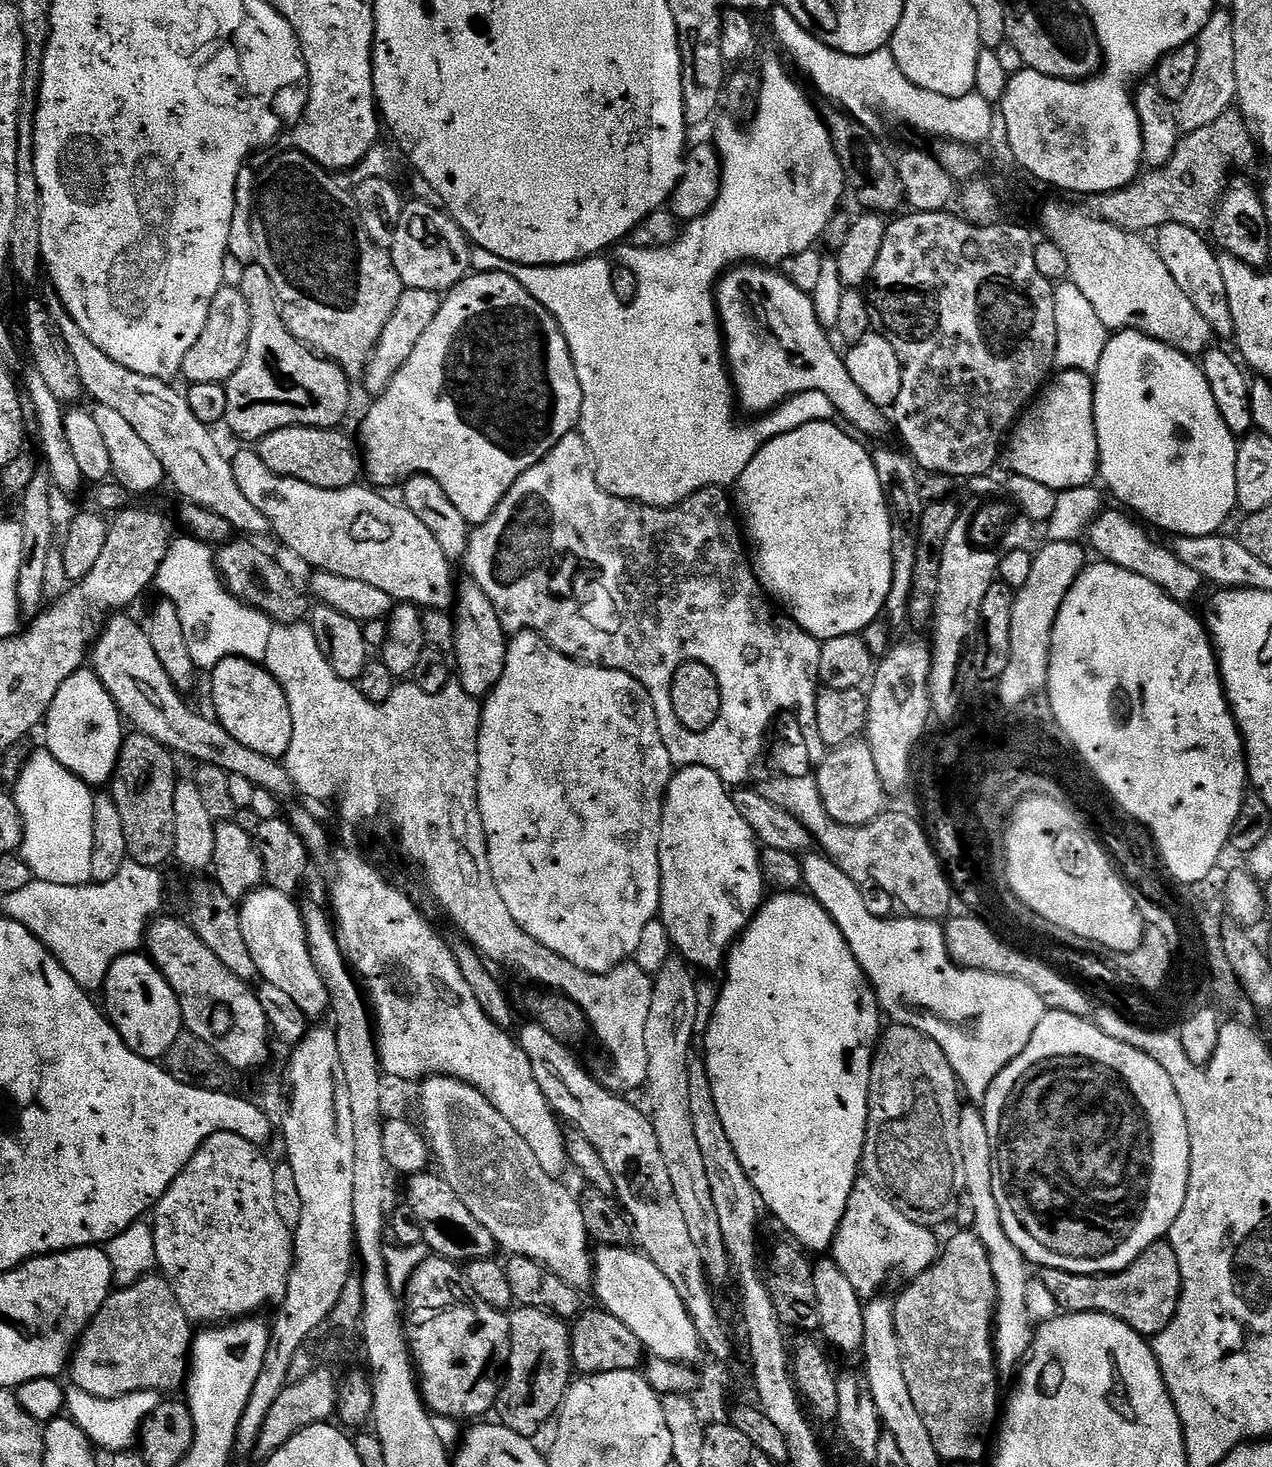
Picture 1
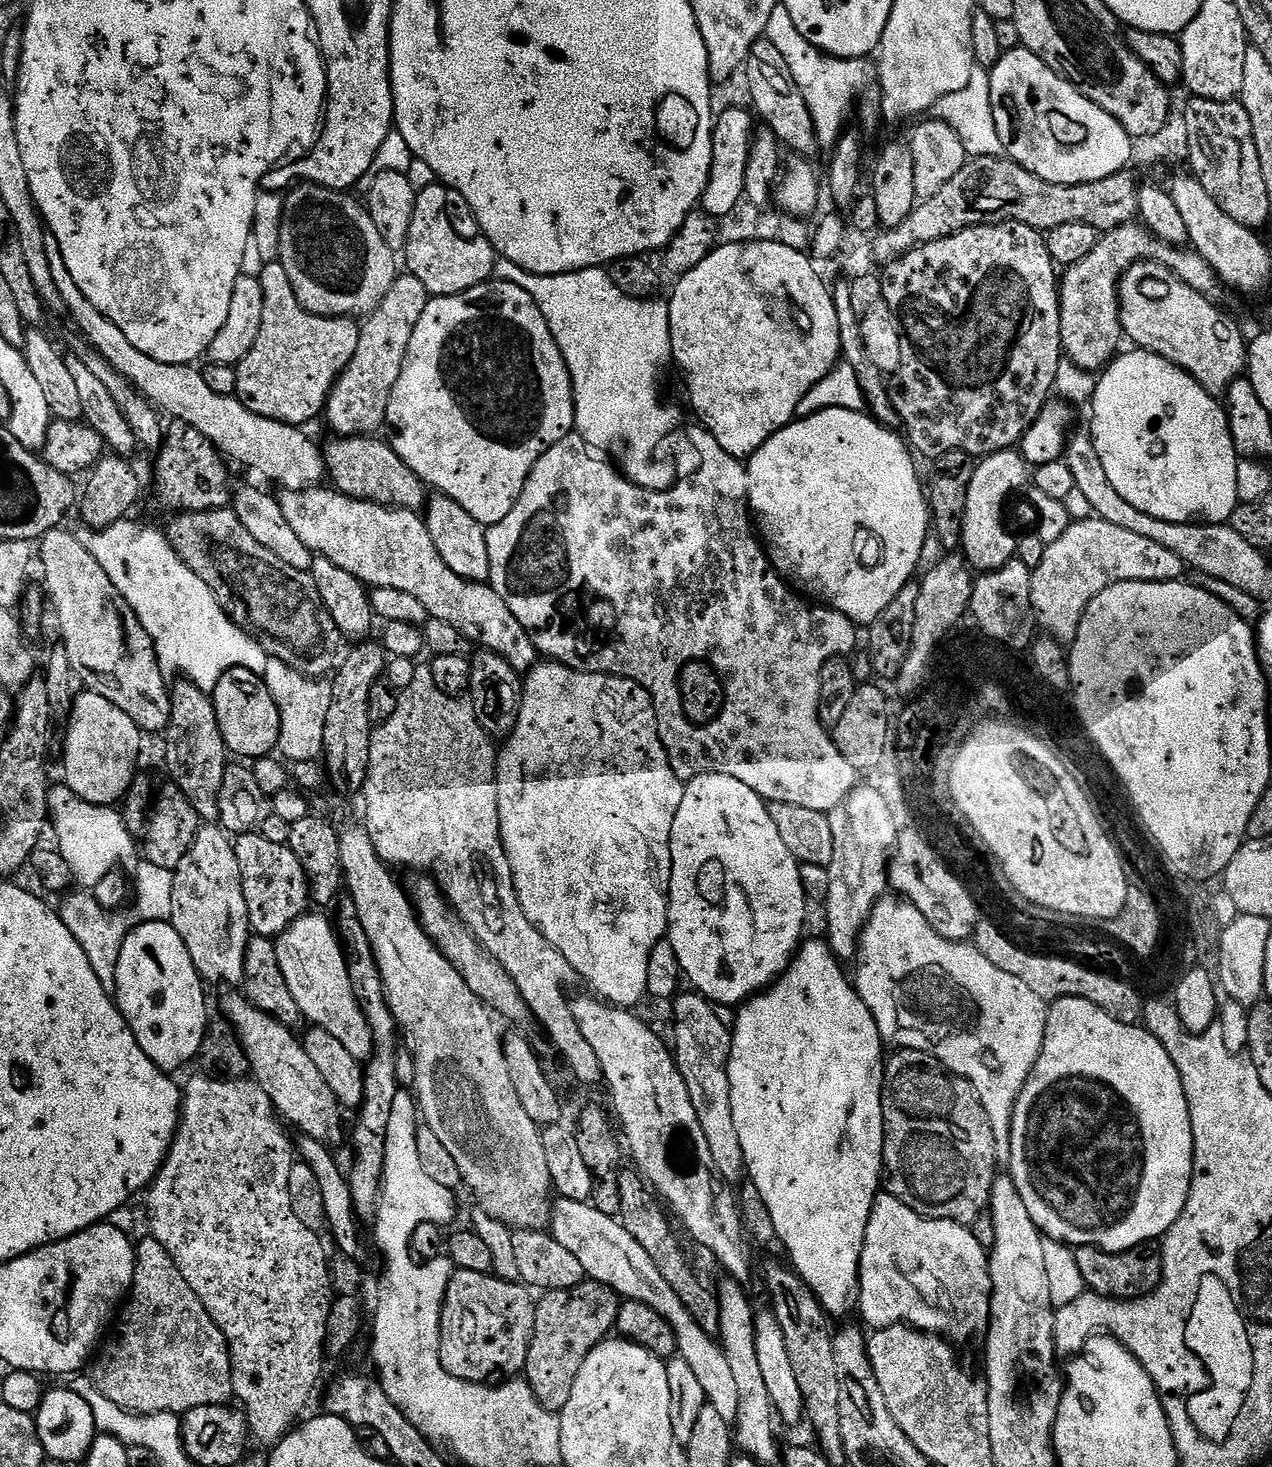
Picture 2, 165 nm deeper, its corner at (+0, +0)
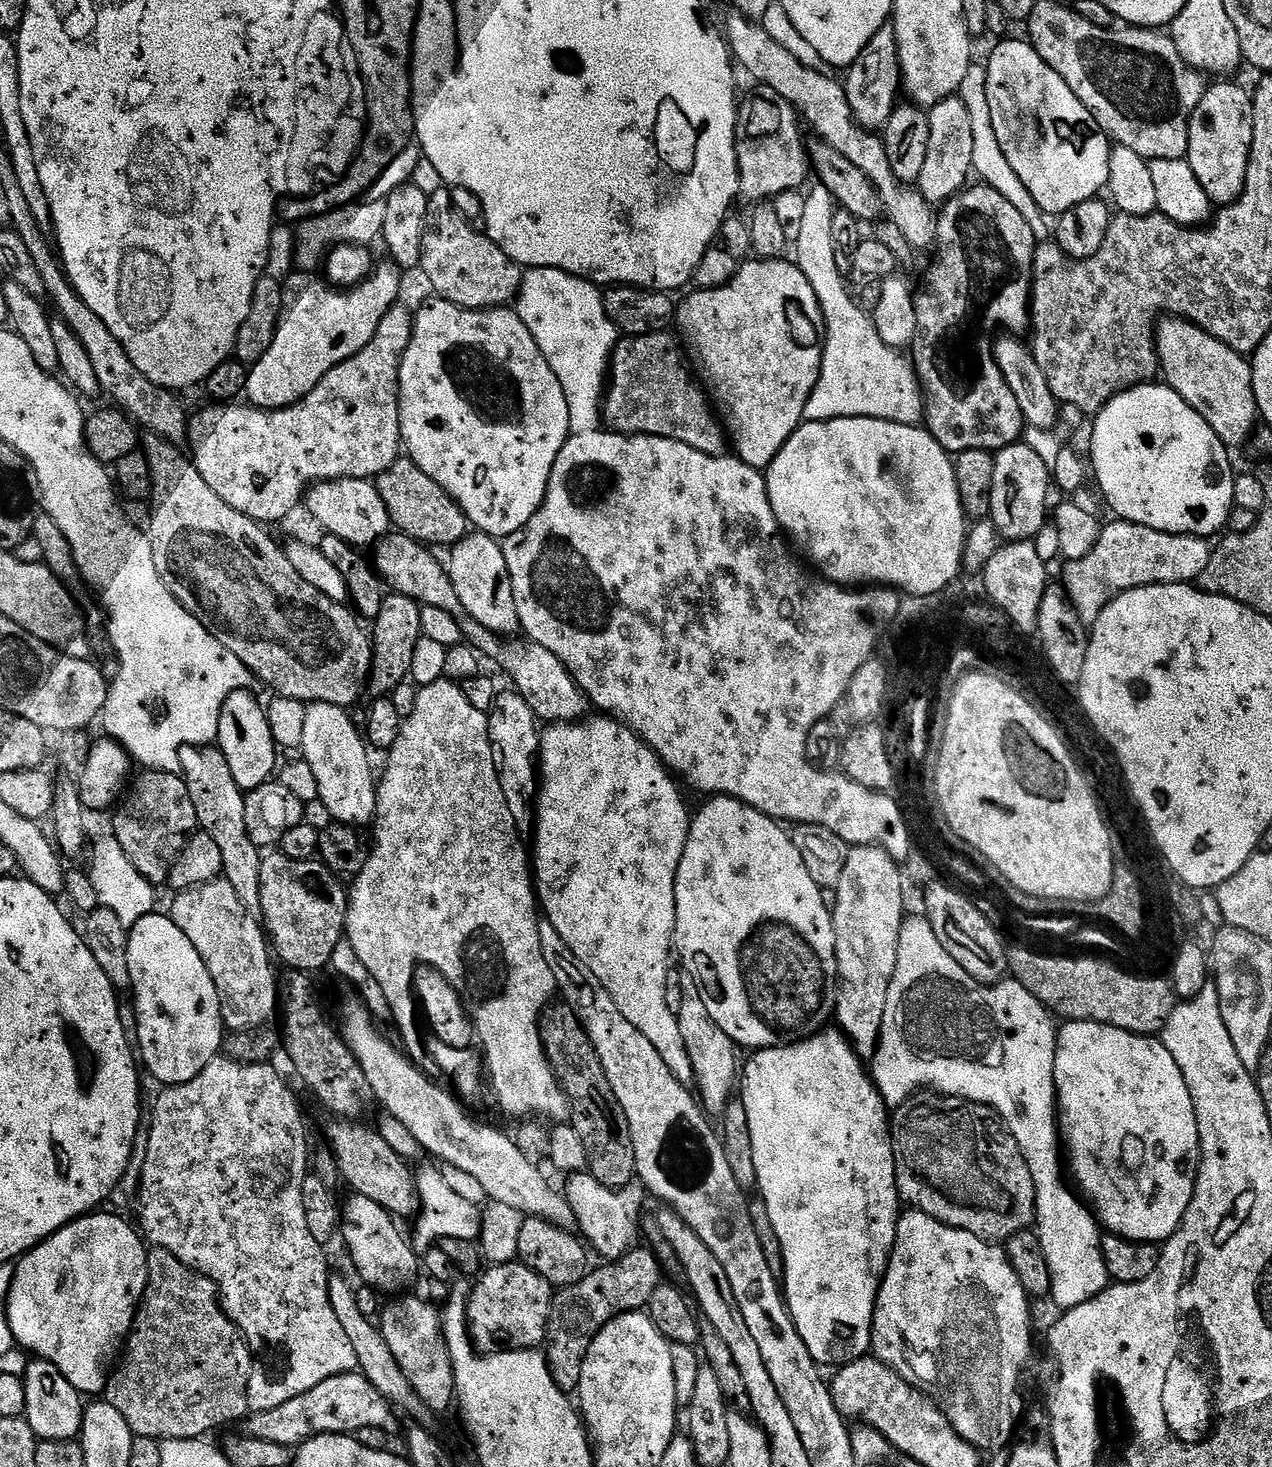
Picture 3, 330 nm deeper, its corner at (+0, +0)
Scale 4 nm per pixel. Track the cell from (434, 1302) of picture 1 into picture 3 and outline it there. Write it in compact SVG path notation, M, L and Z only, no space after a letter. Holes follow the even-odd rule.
M519 1262L493 1264L487 1270L475 1281L468 1300L468 1334L476 1351L539 1349L548 1338L548 1315L554 1299L552 1284Z

